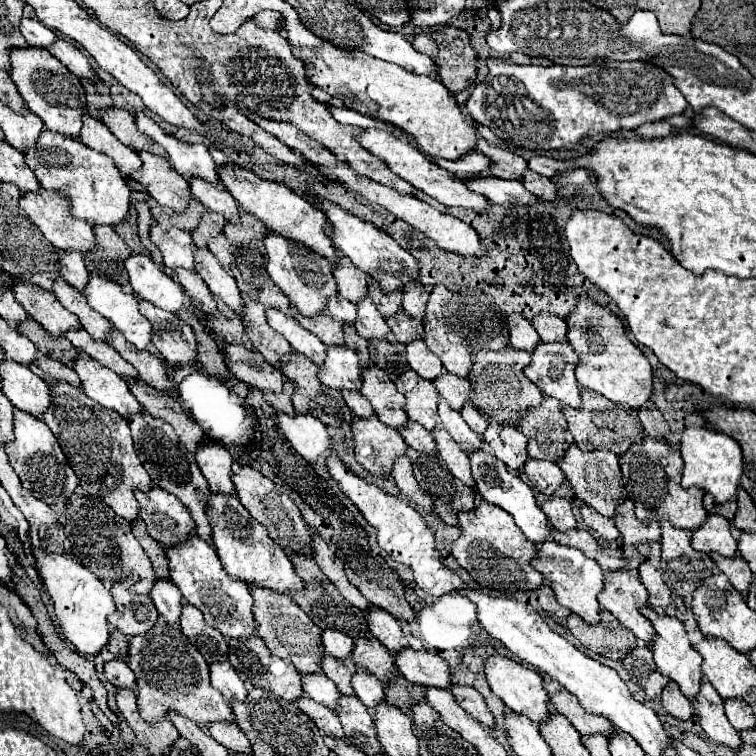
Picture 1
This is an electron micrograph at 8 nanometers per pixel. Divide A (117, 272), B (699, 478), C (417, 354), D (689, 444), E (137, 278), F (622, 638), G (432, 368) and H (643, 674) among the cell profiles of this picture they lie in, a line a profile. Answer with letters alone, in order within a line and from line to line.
A
B D
C G
E
F
H

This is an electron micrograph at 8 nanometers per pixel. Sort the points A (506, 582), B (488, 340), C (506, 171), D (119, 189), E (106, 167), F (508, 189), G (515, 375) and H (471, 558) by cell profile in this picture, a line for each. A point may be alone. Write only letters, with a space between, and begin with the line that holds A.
A H
B
C
D E
F
G

